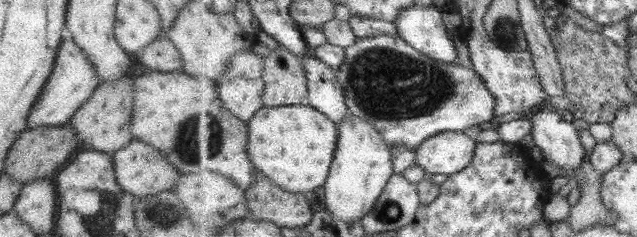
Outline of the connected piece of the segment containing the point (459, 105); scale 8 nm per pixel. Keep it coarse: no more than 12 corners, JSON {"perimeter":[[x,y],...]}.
{"perimeter":[[401,36],[338,68],[349,112],[410,150],[494,123],[474,69]]}

